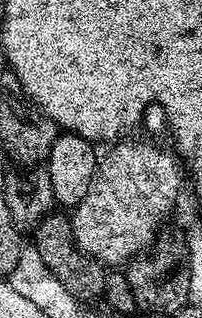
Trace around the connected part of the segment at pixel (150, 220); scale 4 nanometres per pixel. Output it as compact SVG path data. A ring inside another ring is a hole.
M133 138L114 142L110 151L98 158L87 194L72 212L72 242L84 255L98 259L109 269L132 263L154 246L153 231L169 210L177 189L177 168L181 163L176 154L168 146Z

